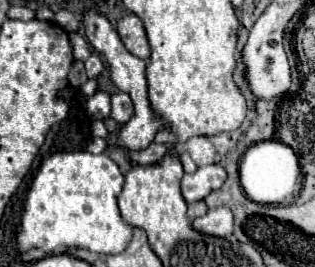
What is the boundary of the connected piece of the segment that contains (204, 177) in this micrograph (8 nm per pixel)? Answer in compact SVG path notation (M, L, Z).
M220 165L198 167L194 173L186 173L182 177L182 195L186 203L194 203L204 199L208 193L222 187L226 181L226 171Z

